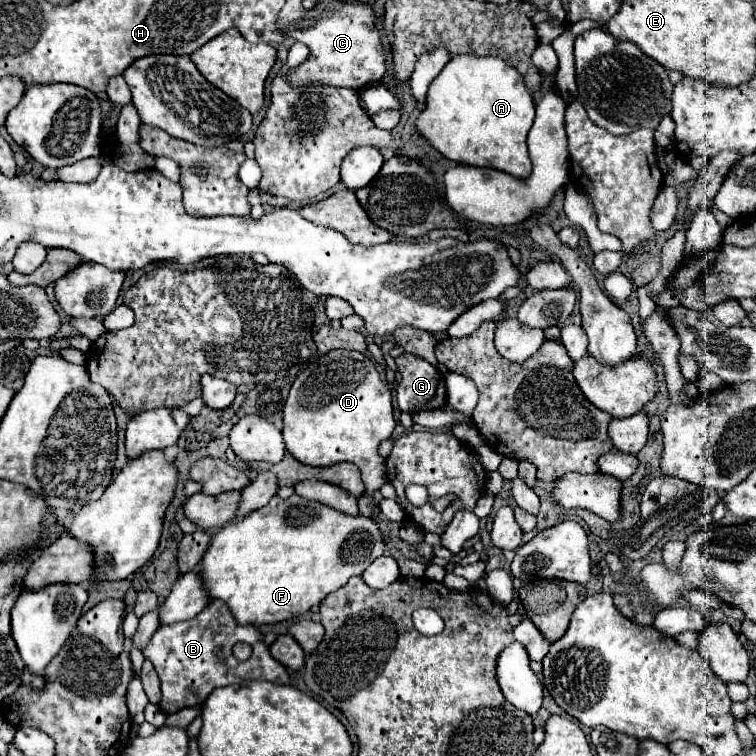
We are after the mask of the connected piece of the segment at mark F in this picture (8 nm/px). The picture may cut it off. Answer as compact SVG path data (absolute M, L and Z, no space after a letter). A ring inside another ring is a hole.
M297 494L287 500L273 496L269 504L231 520L213 536L199 576L209 600L225 602L237 624L261 626L305 614L383 552L383 536L371 518L345 516Z

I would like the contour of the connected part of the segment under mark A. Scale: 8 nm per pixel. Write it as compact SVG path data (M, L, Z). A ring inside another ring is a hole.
M457 56L429 86L425 110L417 118L417 130L449 160L527 178L531 174L527 132L533 126L533 118L535 102L515 68L493 56Z

